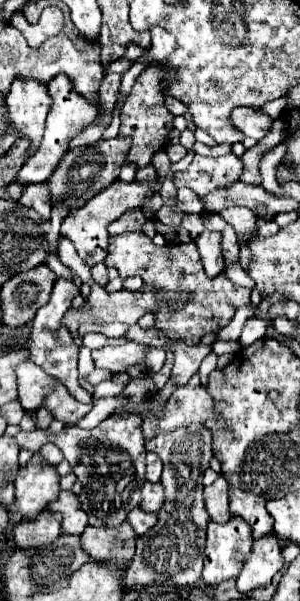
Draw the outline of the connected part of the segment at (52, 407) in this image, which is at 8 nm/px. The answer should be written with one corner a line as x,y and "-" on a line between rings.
57,383
57,389
49,397
45,397
45,403
47,403
47,409
51,411
51,415
65,425
73,425
75,421
85,417
87,409
89,409
89,405
83,405
77,399
73,399
61,383

